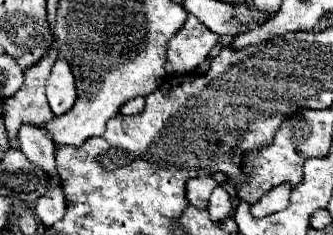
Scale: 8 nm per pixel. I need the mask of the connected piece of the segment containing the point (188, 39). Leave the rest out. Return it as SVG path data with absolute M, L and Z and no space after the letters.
M195 16L187 18L183 30L179 30L167 44L167 64L165 70L169 74L189 74L193 72L219 44L221 36L211 32L203 22L195 20Z

